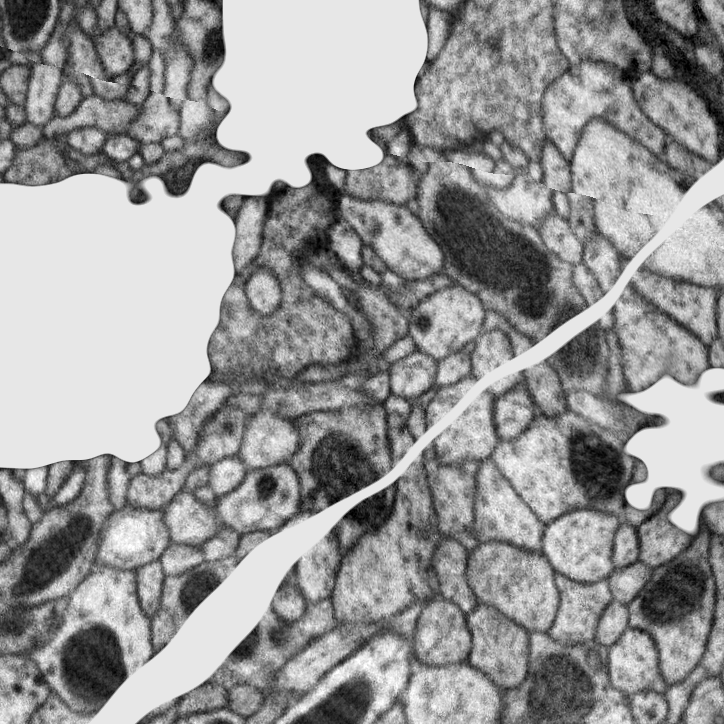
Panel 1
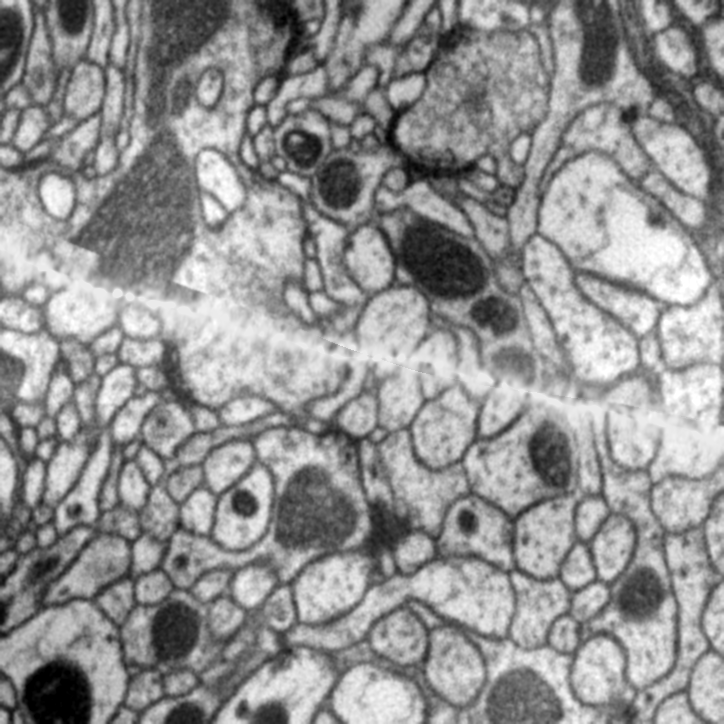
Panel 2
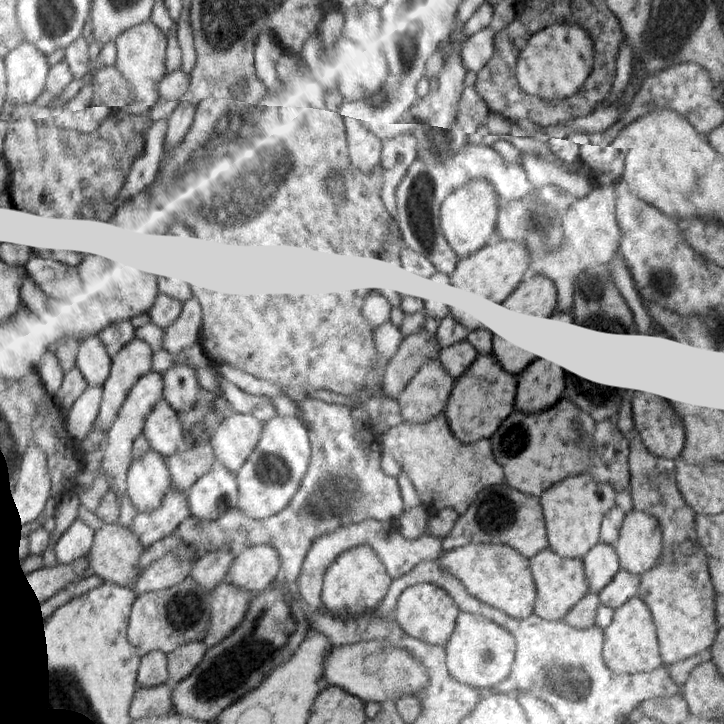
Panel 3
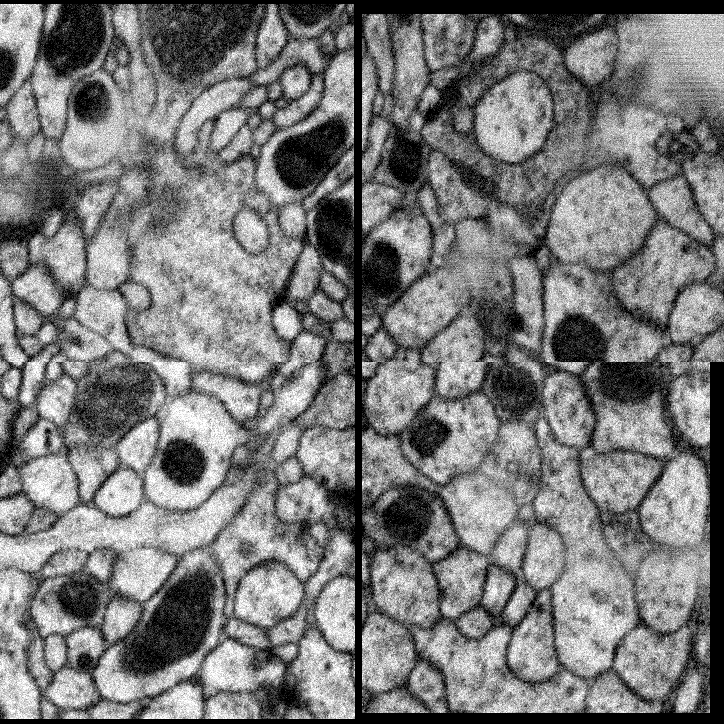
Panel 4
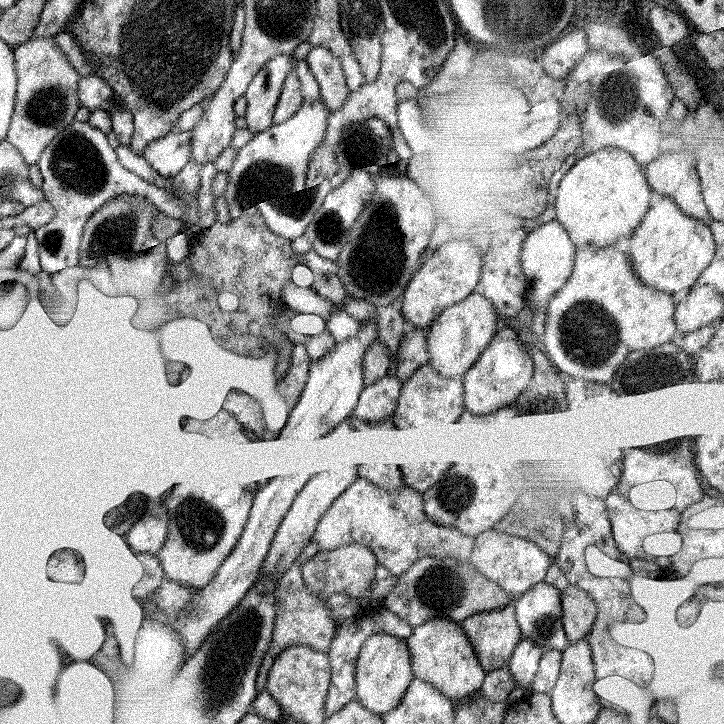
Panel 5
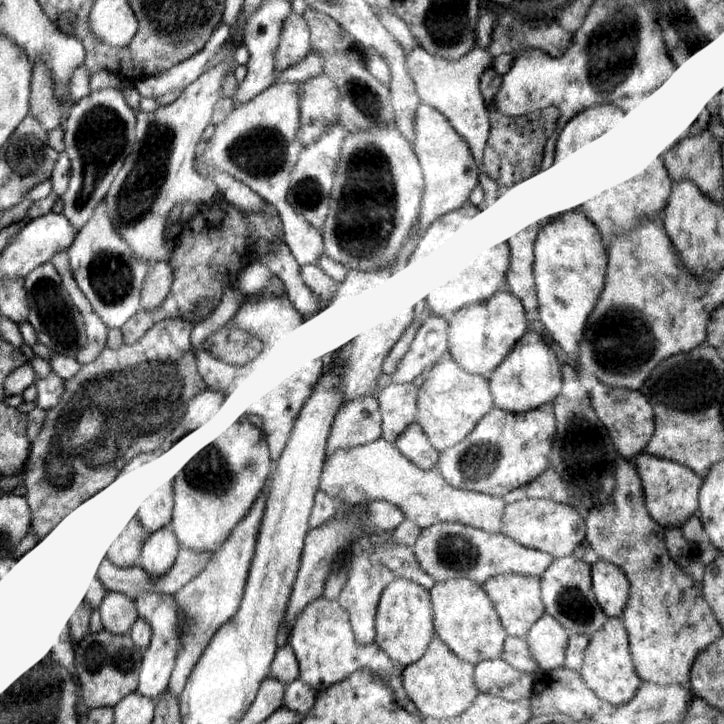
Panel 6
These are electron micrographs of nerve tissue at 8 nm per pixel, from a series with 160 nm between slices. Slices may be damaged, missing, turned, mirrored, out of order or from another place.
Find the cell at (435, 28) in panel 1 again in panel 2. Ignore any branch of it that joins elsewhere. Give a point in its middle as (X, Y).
(402, 92)

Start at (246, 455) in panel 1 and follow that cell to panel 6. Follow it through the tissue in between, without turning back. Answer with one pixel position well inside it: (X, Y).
(155, 506)

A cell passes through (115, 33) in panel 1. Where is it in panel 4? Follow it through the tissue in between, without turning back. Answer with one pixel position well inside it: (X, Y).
(96, 130)

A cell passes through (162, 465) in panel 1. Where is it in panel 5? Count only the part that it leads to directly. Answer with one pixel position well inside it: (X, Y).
(61, 568)

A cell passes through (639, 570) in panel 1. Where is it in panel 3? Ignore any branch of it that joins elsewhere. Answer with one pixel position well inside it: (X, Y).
(625, 587)

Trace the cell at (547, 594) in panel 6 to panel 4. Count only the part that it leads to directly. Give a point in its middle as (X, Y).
(509, 552)

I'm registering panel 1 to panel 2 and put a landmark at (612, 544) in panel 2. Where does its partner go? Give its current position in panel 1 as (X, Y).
(657, 538)

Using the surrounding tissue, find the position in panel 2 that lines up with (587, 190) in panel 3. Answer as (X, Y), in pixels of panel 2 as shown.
(496, 227)

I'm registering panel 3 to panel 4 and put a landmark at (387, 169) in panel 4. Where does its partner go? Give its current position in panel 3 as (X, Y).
(437, 116)

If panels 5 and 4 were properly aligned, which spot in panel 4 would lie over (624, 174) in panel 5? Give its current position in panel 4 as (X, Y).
(625, 180)

